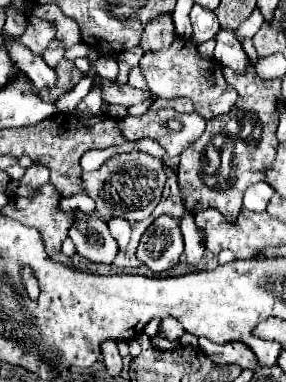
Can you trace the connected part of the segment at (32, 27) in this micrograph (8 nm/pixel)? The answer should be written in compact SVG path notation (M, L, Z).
M27 18L27 28L23 32L23 38L19 38L35 56L43 54L43 48L55 38L55 28L41 18Z

